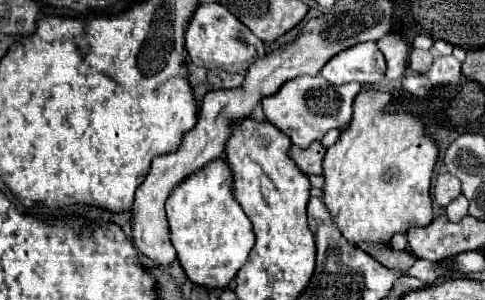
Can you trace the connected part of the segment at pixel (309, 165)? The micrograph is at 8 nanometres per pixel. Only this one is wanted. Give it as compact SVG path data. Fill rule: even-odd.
M313 142L309 148L299 148L299 146L291 146L289 148L289 158L297 164L297 168L307 174L307 176L313 176L313 174L323 174L323 168L321 168L321 162L323 162L323 156L325 156L325 148L321 146L321 142Z

